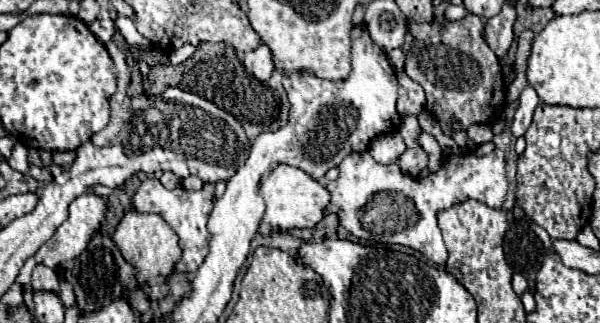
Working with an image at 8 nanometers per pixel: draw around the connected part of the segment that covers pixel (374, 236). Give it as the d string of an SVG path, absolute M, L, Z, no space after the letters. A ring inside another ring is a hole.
M474 149L448 153L436 173L428 173L420 179L404 175L396 163L380 165L368 153L352 153L344 157L338 169L338 179L330 181L326 187L332 195L326 211L338 215L338 223L348 233L362 243L412 247L436 265L444 265L448 259L448 251L436 223L436 213L466 199L476 199L500 209L508 191L506 155L502 149L494 149L488 155L478 155Z

